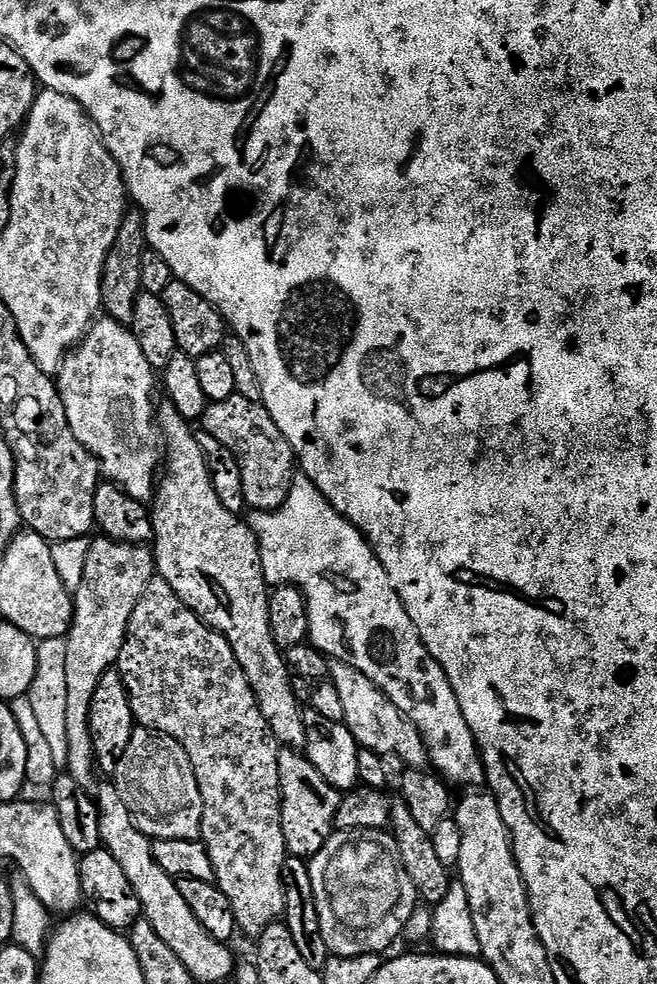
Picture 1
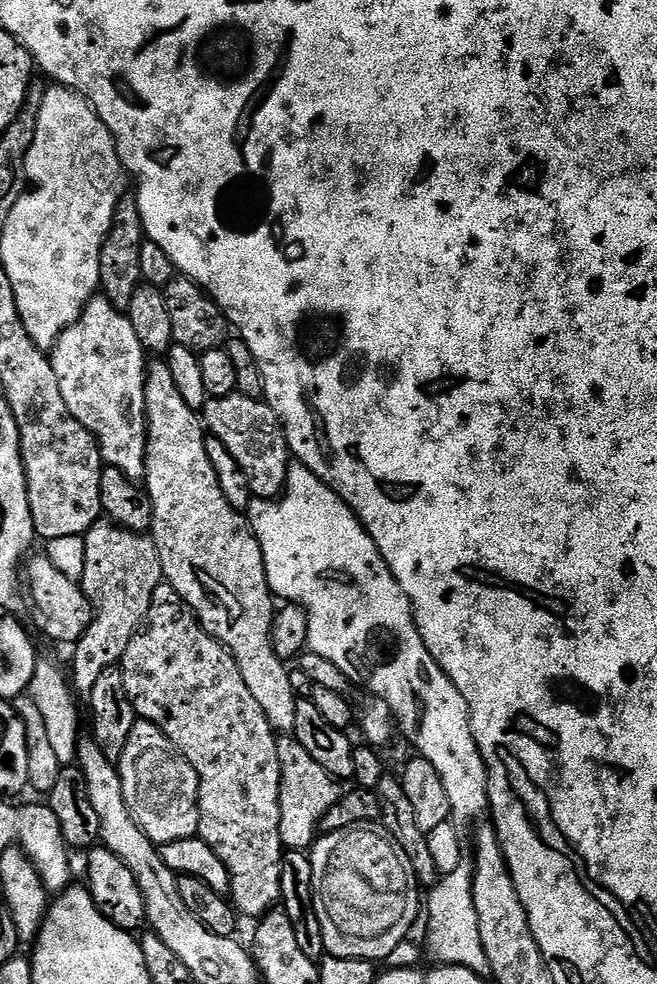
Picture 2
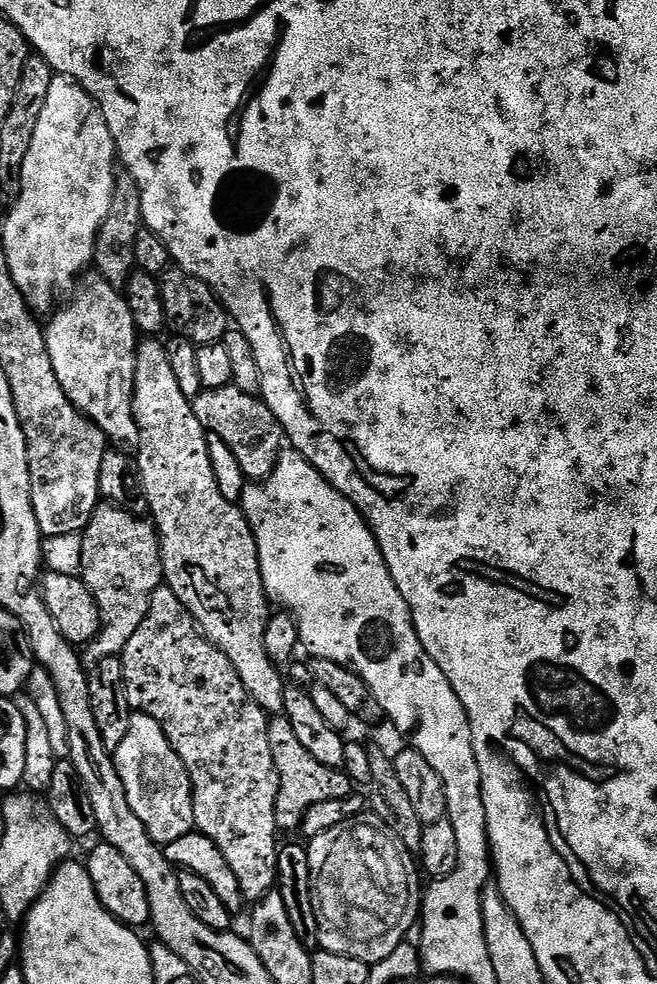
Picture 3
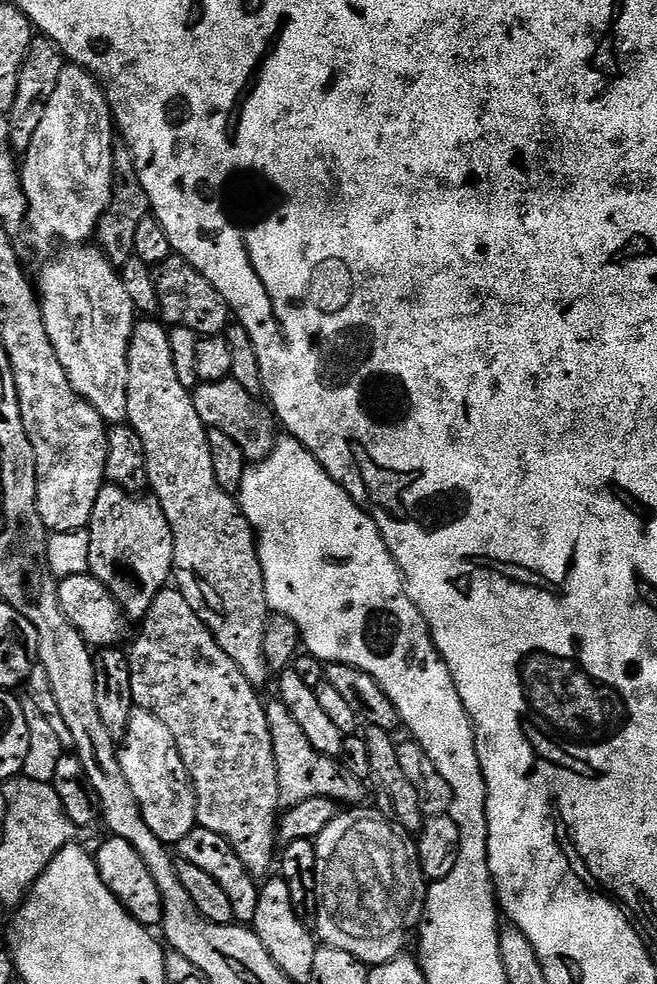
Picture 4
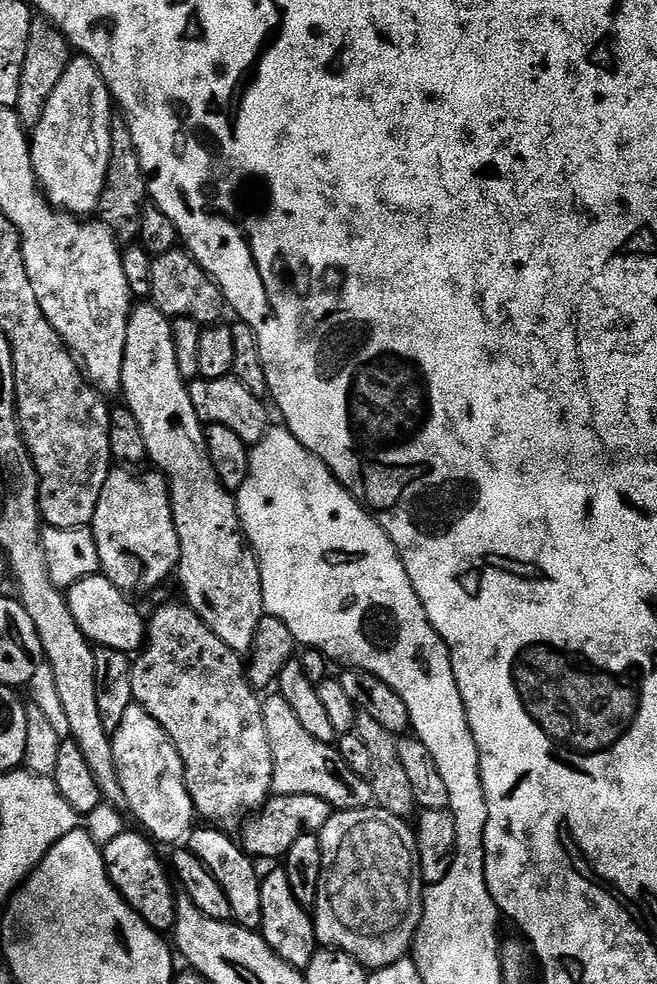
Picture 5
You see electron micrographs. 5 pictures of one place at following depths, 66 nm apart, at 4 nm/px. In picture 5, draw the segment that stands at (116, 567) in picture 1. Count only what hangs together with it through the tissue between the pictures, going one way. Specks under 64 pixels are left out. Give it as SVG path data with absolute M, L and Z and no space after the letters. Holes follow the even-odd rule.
M120 466L108 473L102 494L98 494L98 510L94 510L90 525L96 543L96 557L100 560L100 572L126 594L148 592L158 587L171 572L173 575L177 571L180 563L178 530L174 526L167 481L155 470L148 470L145 476L135 476L132 472L135 471Z

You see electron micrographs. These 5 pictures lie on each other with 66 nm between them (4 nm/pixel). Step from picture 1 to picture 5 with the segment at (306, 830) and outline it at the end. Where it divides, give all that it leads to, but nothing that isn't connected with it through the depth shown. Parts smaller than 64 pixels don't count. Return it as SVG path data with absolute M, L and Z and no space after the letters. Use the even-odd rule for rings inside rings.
M268 694L262 700L262 722L266 722L266 738L272 755L272 790L277 796L310 794L322 798L334 810L349 812L369 807L373 803L371 786L365 777L354 774L332 744L323 744L302 727L302 722L290 710L286 698Z

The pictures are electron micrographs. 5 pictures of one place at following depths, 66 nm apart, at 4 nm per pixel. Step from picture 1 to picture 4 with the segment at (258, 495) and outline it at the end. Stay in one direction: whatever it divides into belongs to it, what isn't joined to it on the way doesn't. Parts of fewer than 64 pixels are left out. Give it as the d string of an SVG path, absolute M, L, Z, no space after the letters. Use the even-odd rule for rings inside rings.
M229 378L209 384L197 383L192 392L192 401L204 427L226 434L226 438L234 438L234 442L238 442L238 446L244 452L245 461L264 460L270 454L270 450L274 450L278 439L278 421L271 407L257 397L246 394L246 390L242 390L242 386L238 386L236 380Z

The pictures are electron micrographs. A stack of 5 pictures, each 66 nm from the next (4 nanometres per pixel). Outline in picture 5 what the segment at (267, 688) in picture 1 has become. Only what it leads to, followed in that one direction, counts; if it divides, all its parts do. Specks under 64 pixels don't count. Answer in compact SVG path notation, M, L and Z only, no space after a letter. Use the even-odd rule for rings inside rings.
M140 302L135 305L128 319L126 326L126 350L122 358L122 389L123 403L134 414L134 418L138 422L138 430L142 430L142 438L146 438L146 450L148 451L148 460L151 467L159 472L168 483L169 500L172 503L172 513L174 514L174 526L178 530L178 542L180 543L180 563L178 565L178 577L180 576L180 584L184 587L184 596L187 607L195 612L197 616L202 618L202 622L206 626L212 628L212 632L218 636L230 648L230 650L239 654L248 654L252 651L252 643L254 642L254 634L258 630L258 622L266 615L264 603L262 602L262 574L260 573L260 565L255 559L247 558L244 560L244 552L246 556L246 537L240 526L240 511L236 509L236 497L222 486L222 482L218 482L218 478L212 469L210 462L210 454L206 446L206 438L204 437L205 425L202 423L200 416L194 410L194 402L190 402L190 394L186 387L184 375L178 370L178 356L174 350L174 342L172 341L172 320L162 314L162 310L158 310L155 304L151 302Z

